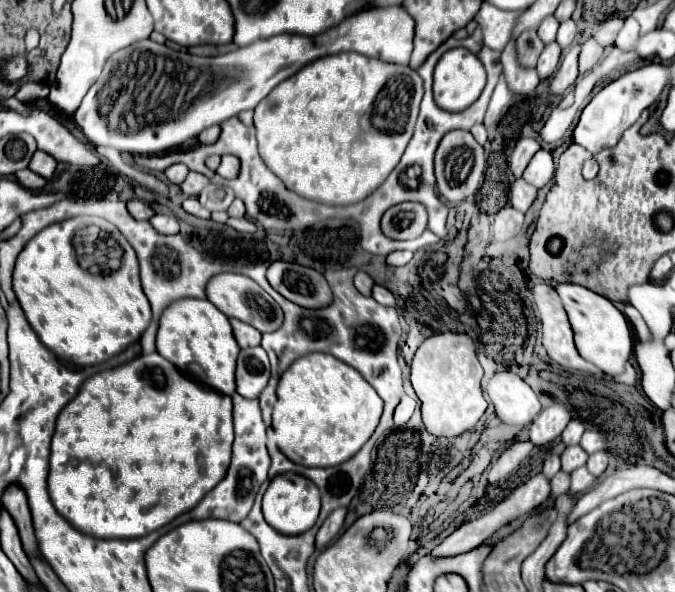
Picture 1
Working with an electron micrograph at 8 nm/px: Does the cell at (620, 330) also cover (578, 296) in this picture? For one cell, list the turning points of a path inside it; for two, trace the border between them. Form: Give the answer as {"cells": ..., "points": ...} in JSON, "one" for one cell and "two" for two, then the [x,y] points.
{"cells":"one","points":[[595,317]]}

